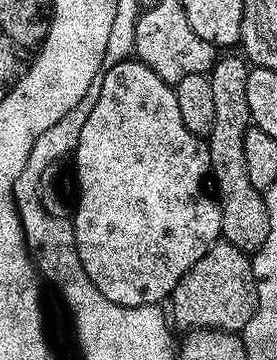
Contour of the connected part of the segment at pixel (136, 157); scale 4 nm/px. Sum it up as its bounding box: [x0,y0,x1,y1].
[73,60,223,306]

